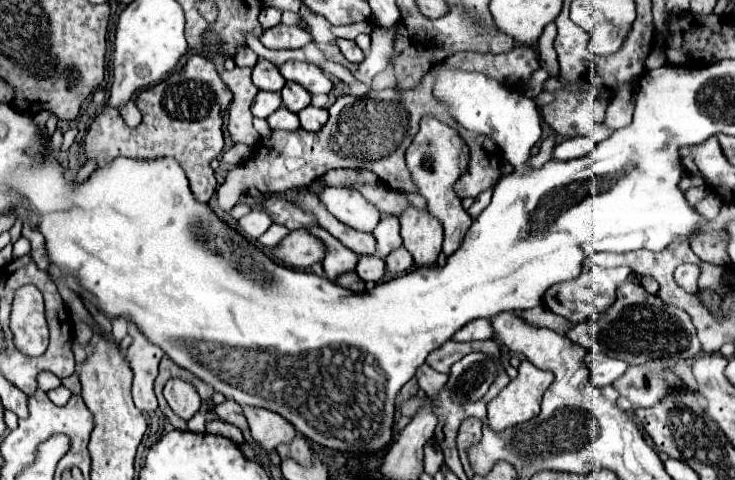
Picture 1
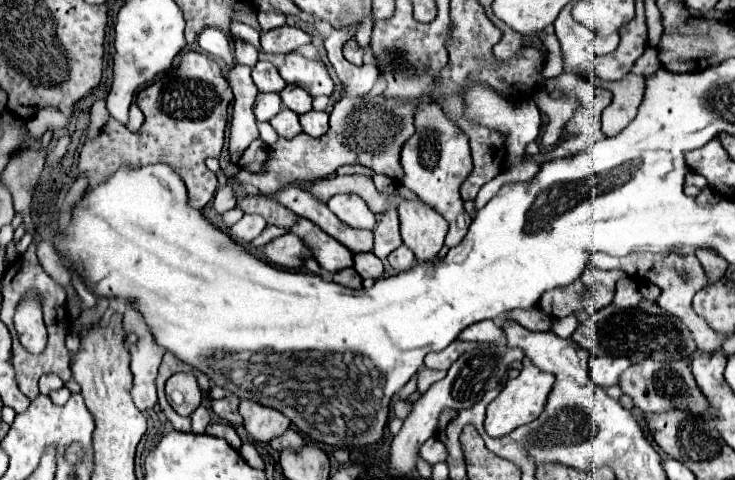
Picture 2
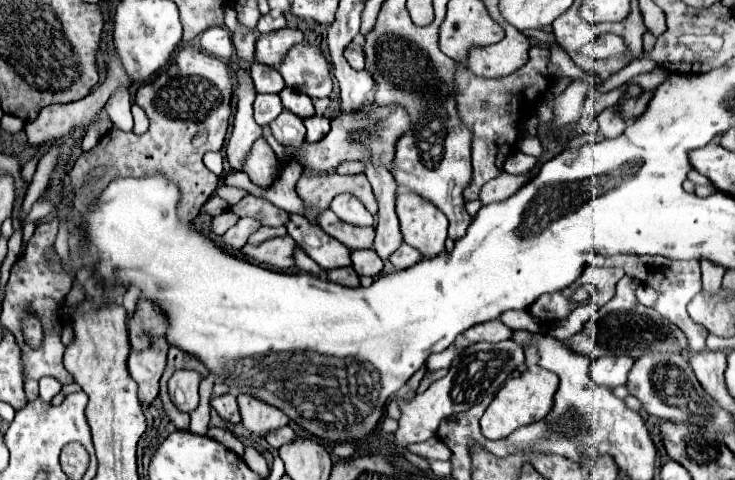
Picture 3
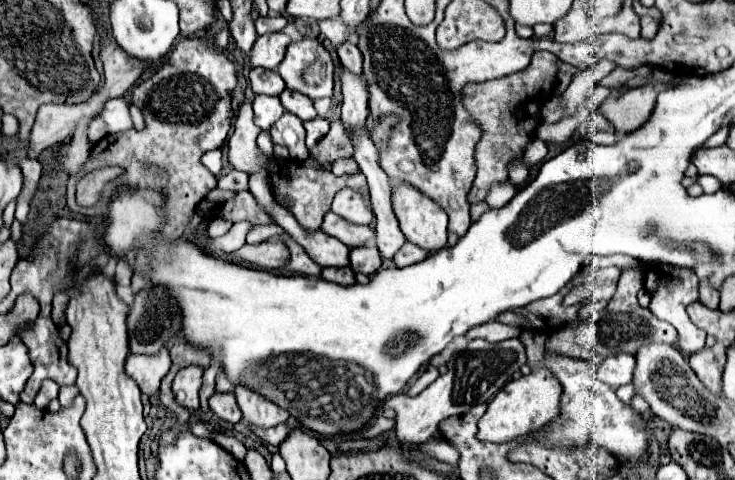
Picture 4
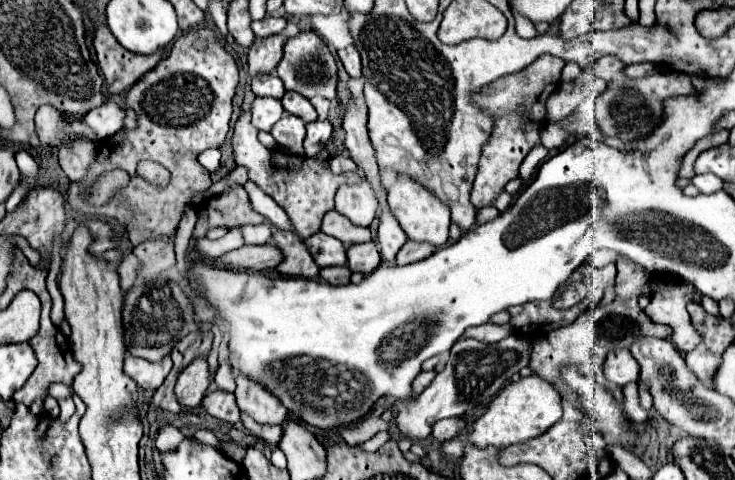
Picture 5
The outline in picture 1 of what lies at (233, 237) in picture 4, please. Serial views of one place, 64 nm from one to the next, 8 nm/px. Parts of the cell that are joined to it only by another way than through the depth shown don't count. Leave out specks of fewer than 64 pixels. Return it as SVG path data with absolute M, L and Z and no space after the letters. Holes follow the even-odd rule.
M254 208L252 212L248 212L246 216L242 216L238 220L236 230L246 238L246 240L258 240L258 236L262 236L266 232L266 228L270 228L272 220L268 216L264 216L262 210Z

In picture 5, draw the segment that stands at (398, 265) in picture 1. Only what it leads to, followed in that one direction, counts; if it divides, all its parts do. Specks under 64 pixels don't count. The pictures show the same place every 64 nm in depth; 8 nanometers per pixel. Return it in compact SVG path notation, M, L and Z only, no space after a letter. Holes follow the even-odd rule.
M408 240L400 252L398 252L398 264L412 264L412 262L418 262L418 260L424 260L428 256L432 256L436 252L436 248L432 244L424 244L424 242L414 242L414 240Z

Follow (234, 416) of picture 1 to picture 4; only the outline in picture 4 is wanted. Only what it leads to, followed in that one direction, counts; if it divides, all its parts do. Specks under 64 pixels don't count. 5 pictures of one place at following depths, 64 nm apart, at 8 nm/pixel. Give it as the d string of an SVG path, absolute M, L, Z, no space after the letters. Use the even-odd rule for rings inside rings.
M216 392L214 396L210 396L208 406L210 406L210 410L212 410L220 420L226 420L226 422L236 424L236 422L240 422L240 418L242 418L242 412L240 412L240 408L238 408L236 398L234 398L232 392L230 392L230 394L220 394L220 392Z

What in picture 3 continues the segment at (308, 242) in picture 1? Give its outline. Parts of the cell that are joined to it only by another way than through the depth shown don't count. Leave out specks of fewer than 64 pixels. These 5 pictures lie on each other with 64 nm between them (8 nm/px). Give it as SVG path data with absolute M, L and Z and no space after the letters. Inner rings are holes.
M284 236L284 238L272 238L258 246L246 244L240 250L240 254L254 260L256 264L264 264L274 270L288 270L294 266L294 248L296 242L290 236Z

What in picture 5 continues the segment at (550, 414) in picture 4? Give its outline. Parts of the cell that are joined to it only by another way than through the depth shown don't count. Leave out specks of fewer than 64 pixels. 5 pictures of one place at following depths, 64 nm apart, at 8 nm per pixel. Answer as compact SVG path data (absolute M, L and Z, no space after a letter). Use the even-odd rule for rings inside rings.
M528 376L516 384L506 386L492 400L488 412L482 418L474 420L468 432L468 444L476 448L488 448L488 446L506 448L512 444L522 444L526 440L532 440L544 434L560 418L562 418L561 396L556 392L556 388L552 388L550 382L538 376Z

